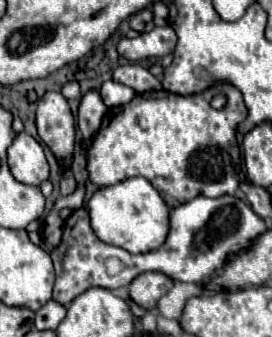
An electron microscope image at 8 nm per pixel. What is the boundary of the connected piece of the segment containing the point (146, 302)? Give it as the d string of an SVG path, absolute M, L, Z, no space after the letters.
M143 272L131 282L129 294L141 308L151 310L157 306L159 298L167 294L171 288L173 280L167 278L163 272Z

